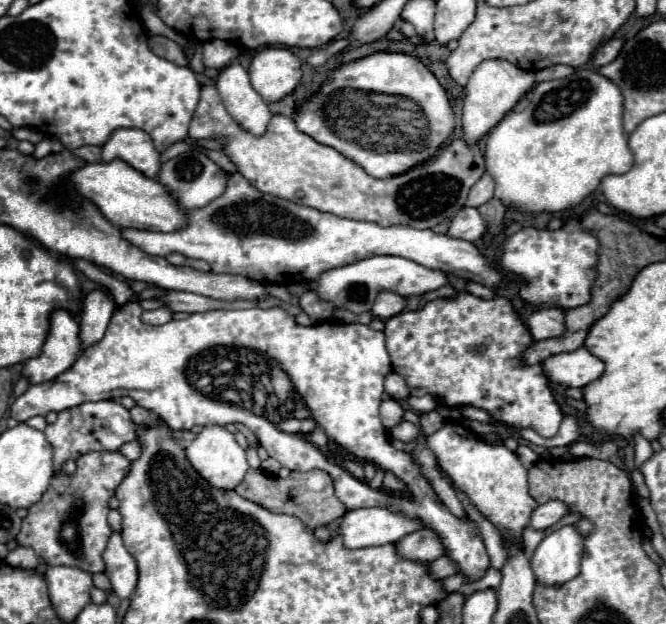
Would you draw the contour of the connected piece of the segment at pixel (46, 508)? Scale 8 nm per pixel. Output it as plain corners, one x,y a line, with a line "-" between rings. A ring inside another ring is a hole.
93,451
81,455
75,463
77,463
77,473
73,477
69,475
53,477
41,501
29,507
27,517
23,519
23,527
17,535
17,545
31,547
47,565
73,565
95,575
105,571
103,551
113,533
107,523
109,499
115,495
117,485
121,485
121,481
127,477
131,469
131,461
121,453
-
65,523
79,525
77,537
73,541
61,539
61,529

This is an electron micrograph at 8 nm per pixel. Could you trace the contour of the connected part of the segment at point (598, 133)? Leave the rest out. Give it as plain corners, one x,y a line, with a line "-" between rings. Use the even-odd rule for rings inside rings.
577,69
573,75
557,81
537,83
533,101
523,111
507,113
489,133
485,145
487,173
495,181
495,199
505,207
523,213
559,213
577,207
589,197
607,175
627,173
633,165
633,155
623,133
623,97
617,85
601,77
595,69

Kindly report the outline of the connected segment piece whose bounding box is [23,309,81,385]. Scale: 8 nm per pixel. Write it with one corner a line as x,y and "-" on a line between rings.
55,309
49,323
41,355
29,359
23,367
23,377
33,385
53,381
57,375
67,371
81,353
79,325
67,309

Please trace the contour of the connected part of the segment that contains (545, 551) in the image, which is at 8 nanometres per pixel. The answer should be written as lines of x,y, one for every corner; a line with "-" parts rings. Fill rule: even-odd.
573,525
547,535
533,553
531,569
539,583
547,587
563,585
579,575
583,537

